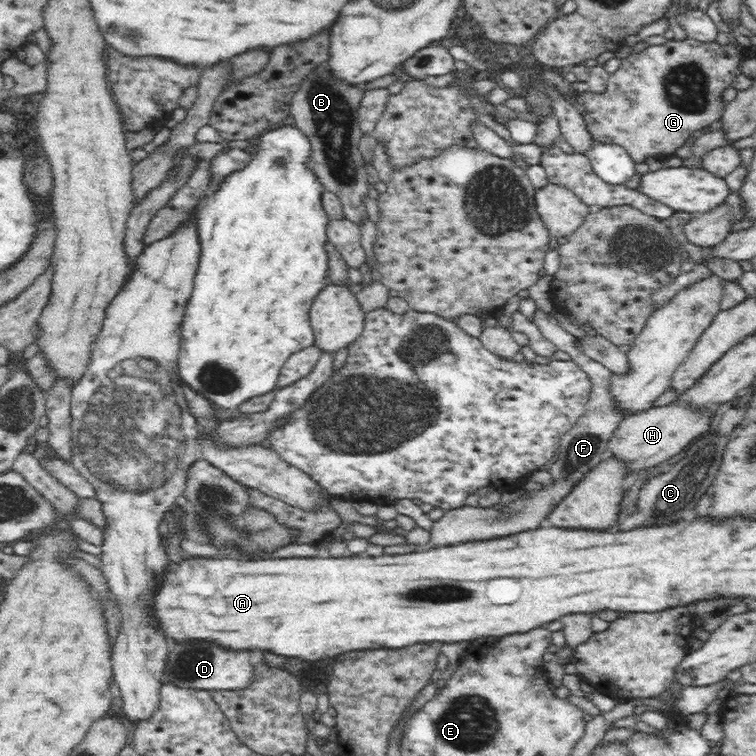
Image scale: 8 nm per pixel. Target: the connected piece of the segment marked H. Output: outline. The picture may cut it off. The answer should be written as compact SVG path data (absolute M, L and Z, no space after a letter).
M675 401L622 420L611 434L607 450L612 459L618 460L619 464L626 468L626 474L629 475L666 465L668 458L684 452L696 438L712 430L710 410L697 412Z

